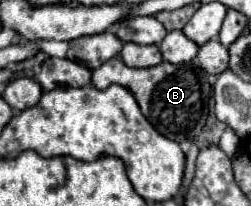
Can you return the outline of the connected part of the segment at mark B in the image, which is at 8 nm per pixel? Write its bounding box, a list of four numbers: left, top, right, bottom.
[93,57,211,143]

